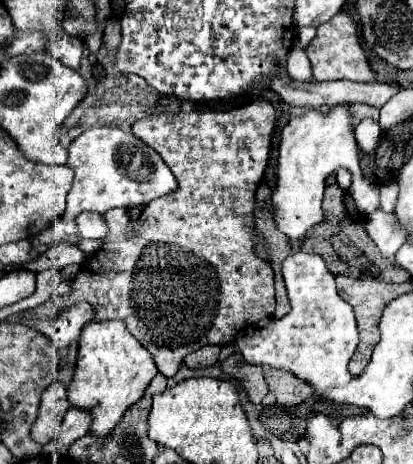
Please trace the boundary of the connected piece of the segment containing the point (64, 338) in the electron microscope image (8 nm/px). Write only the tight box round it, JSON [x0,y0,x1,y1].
[34,303,92,357]

